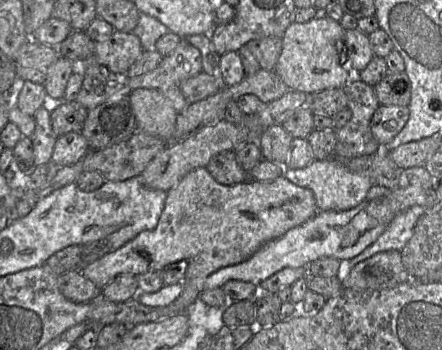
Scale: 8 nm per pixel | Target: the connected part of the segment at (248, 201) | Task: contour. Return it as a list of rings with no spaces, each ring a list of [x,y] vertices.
[[[205,167],[196,168],[187,173],[177,186],[167,191],[164,209],[154,229],[140,232],[122,247],[88,264],[81,274],[98,288],[103,289],[118,276],[162,271],[170,264],[186,261],[188,268],[182,281],[183,291],[173,302],[177,313],[184,314],[203,291],[207,276],[220,268],[246,261],[264,244],[304,224],[318,212],[313,192],[295,185],[284,176],[269,181],[248,179],[234,185],[223,185],[217,182]]]

